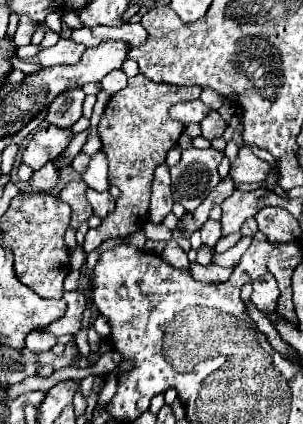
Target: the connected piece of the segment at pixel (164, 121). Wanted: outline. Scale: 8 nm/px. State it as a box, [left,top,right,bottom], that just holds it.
[83,75,201,253]

